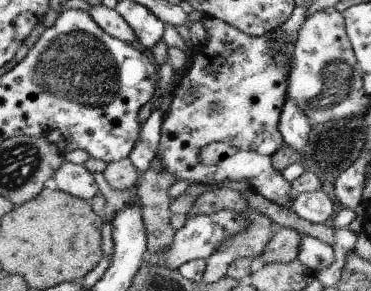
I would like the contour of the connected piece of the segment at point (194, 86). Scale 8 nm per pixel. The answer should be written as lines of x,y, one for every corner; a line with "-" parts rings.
203,17
201,20
202,26
208,35
207,45
193,46
190,48
190,58
188,58
188,65
184,74
180,76
180,80
173,86
171,92
171,102
169,103
167,112
163,116
160,126
159,142
156,152
156,157
161,160
163,170
167,171
175,177
175,180
192,180
194,183
208,183
218,182
224,180
248,183
252,191
260,196
268,199
276,204
290,208
291,200
294,198
294,192
290,183
286,183
280,173
278,173
271,166
270,156
277,152
283,145
281,135
278,133
277,125
279,122
280,107
286,98
287,77
289,74
288,67
286,67
278,58
277,55
271,50
271,40
275,37
275,32
279,29
267,33
260,37
252,37
240,32
236,28
222,23
219,19
212,19

